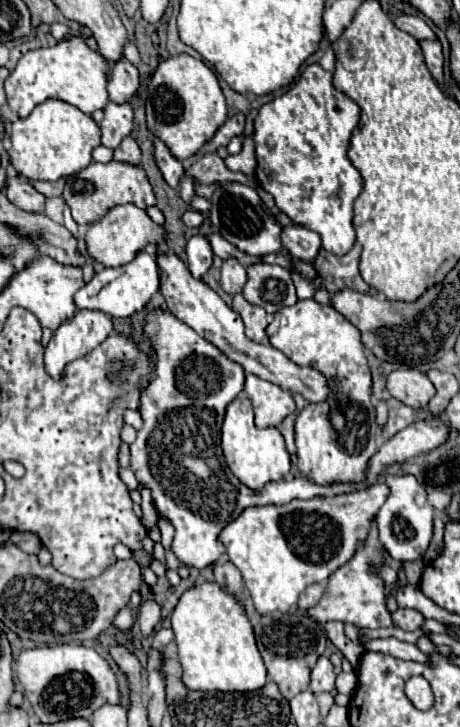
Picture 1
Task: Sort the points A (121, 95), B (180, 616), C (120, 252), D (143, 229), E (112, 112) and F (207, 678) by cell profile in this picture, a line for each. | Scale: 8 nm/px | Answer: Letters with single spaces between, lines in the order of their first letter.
A
B F
C D
E

